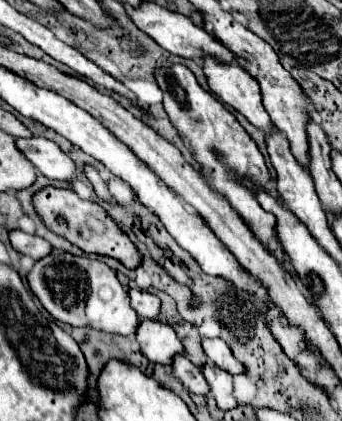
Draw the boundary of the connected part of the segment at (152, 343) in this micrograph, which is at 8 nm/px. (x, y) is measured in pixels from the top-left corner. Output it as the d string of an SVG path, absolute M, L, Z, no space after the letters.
M157 319L139 321L135 339L141 347L141 353L153 363L167 365L171 361L171 355L183 351L183 345L181 345L179 337L175 335L173 327L167 323L161 323Z

